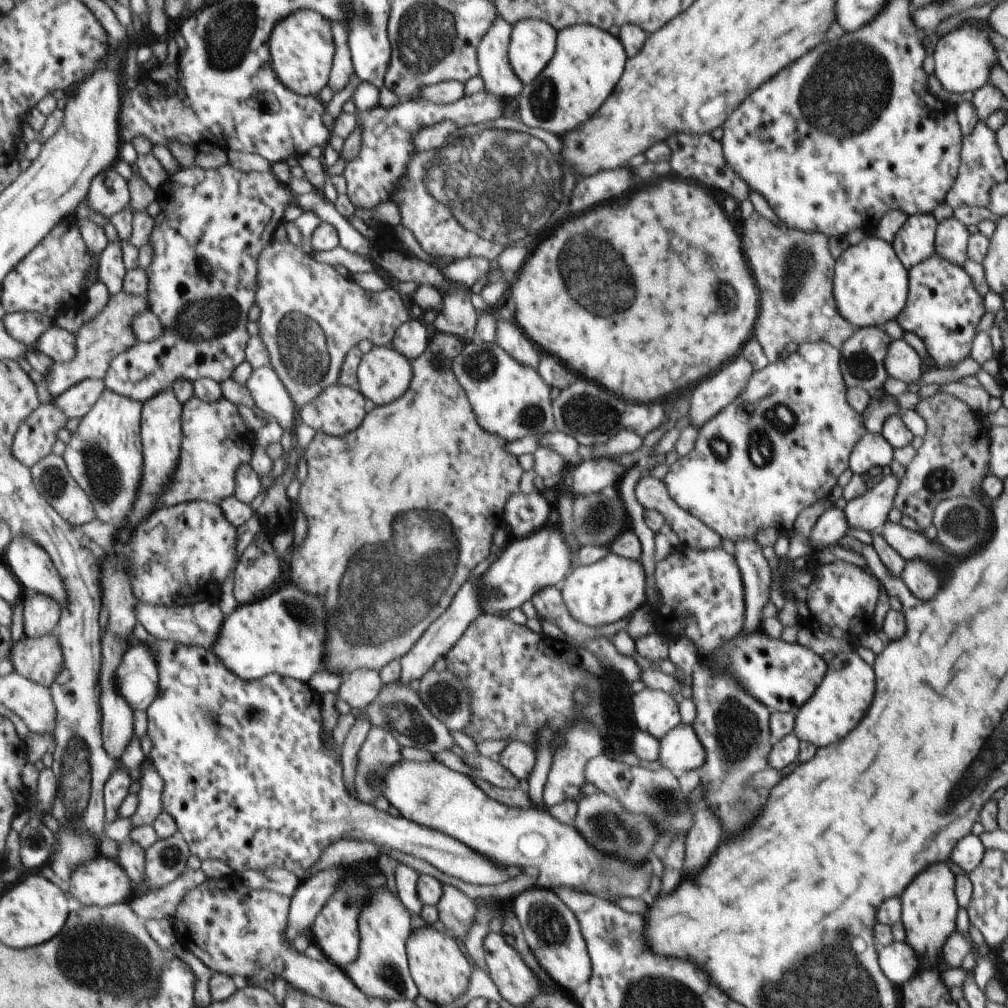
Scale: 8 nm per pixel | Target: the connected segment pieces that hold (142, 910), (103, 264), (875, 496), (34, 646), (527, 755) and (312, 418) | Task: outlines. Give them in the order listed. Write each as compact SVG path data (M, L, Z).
M187 868L176 881L155 889L151 894L136 893L127 903L144 922L151 919L174 919L179 903L187 891L200 887L208 879L202 868L197 870Z
M109 243L105 247L99 258L98 278L107 286L110 295L116 295L123 292L128 273L123 262L123 248L120 243Z
M893 474L874 477L862 495L846 501L842 510L849 527L865 530L869 534L881 530L887 521L887 512L893 507L897 485L897 477Z
M54 632L39 638L24 636L14 644L9 660L14 672L47 688L56 684L66 664L62 642Z
M513 741L500 750L495 760L518 781L527 778L534 765L534 752L528 745Z
M337 383L302 406L298 418L318 433L345 436L357 430L365 420L365 402L367 398L359 389Z

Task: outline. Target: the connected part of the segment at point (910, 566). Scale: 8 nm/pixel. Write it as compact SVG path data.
M916 559L904 562L904 570L901 571L898 583L904 592L914 595L920 601L933 598L939 590L933 566Z

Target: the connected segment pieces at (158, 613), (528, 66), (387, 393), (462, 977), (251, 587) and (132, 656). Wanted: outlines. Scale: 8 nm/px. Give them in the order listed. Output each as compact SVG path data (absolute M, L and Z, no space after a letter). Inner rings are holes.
M137 600L136 614L140 624L155 640L172 640L186 645L202 646L211 649L219 638L226 615L217 604L199 603L190 607L145 604Z
M528 18L516 22L510 33L509 63L511 70L529 84L546 68L555 48L555 30L542 19Z
M393 346L373 348L363 355L358 368L360 389L374 404L383 406L391 404L397 398L401 398L414 382L414 365L404 354L401 354Z
M426 924L414 928L408 941L410 969L422 996L437 1005L451 1004L467 992L471 980L471 964L462 946L449 932L442 932Z
M259 537L247 546L238 563L233 593L238 604L259 600L281 576L281 559L272 538Z
M133 643L124 654L117 674L119 694L135 711L147 711L159 696L160 672L151 645Z

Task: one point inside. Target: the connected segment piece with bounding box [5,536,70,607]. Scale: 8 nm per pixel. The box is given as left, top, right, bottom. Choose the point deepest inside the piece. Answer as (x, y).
(34, 569)

